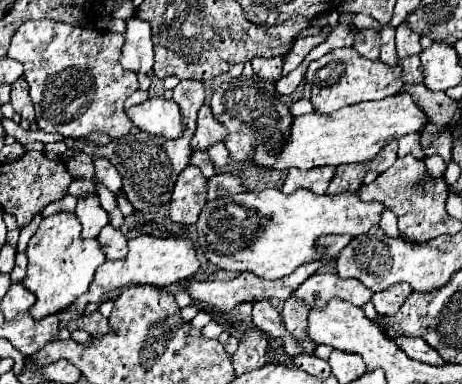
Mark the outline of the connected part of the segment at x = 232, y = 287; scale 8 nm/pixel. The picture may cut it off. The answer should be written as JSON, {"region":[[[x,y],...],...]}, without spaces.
{"region":[[[328,236],[328,238],[322,238],[320,244],[328,244],[328,256],[324,260],[318,260],[318,262],[308,262],[308,264],[302,264],[300,268],[296,268],[292,274],[284,276],[284,278],[278,278],[278,280],[264,280],[252,272],[242,272],[238,274],[236,278],[232,280],[204,280],[204,282],[198,282],[198,280],[184,280],[184,282],[178,282],[178,284],[170,284],[170,286],[164,286],[164,292],[172,292],[172,296],[176,296],[180,290],[186,290],[194,302],[198,302],[200,306],[204,308],[210,308],[212,312],[228,312],[236,306],[240,306],[242,302],[260,302],[264,298],[268,300],[288,300],[292,296],[292,292],[308,278],[312,276],[320,266],[324,266],[328,260],[336,258],[338,252],[348,244],[348,236]]]}

